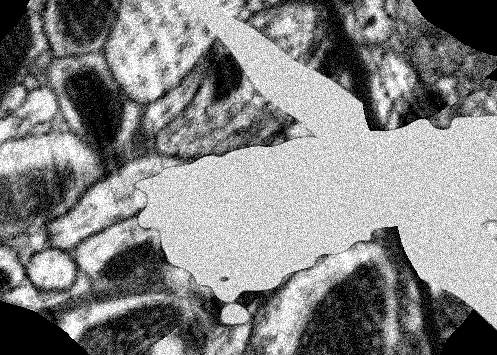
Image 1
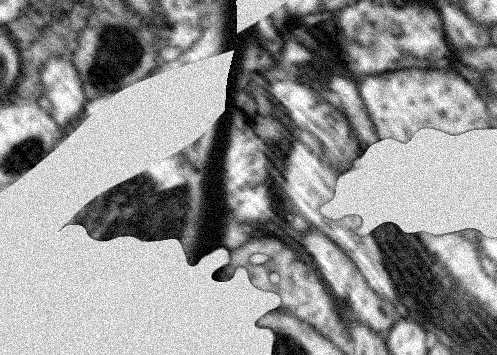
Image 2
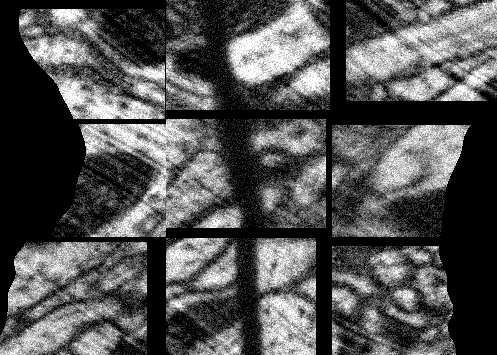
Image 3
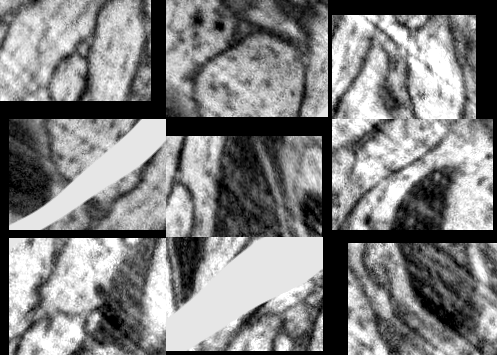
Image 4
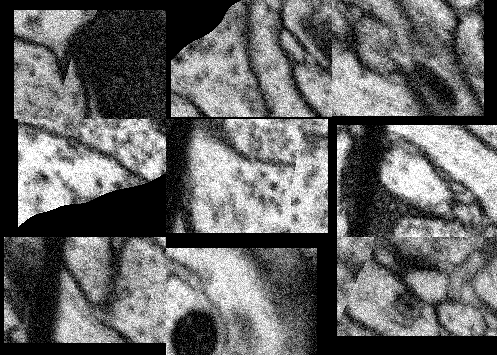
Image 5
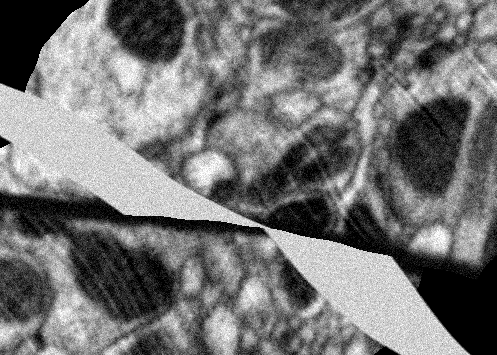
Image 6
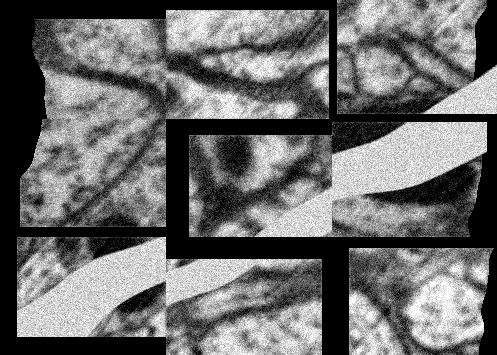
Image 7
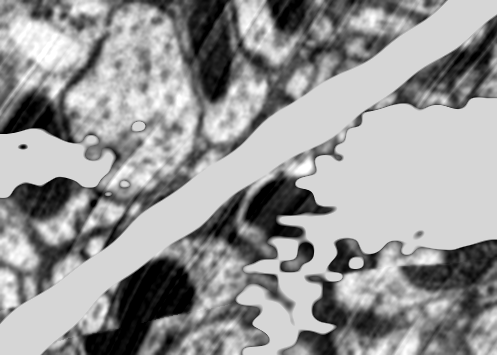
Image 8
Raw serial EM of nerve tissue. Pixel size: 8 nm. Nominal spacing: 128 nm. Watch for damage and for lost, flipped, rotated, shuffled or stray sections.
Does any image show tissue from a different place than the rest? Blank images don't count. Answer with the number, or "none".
6

